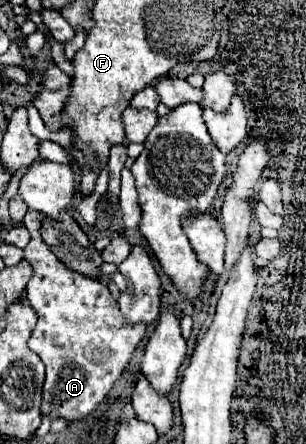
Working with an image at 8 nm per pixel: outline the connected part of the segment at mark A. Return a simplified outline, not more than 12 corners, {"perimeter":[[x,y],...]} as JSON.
{"perimeter":[[23,218],[41,412],[75,422],[145,338]]}

